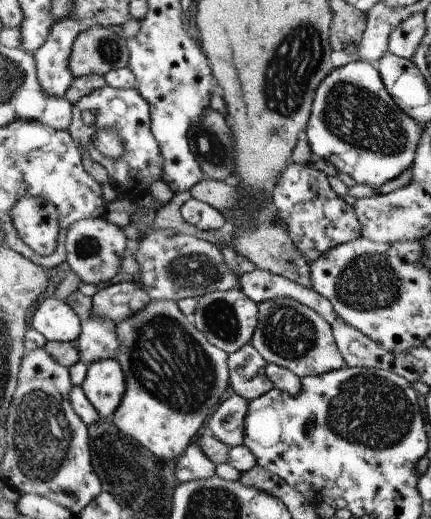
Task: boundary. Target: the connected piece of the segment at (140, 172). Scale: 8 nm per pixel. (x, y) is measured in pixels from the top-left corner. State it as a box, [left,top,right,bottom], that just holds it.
[69,85,163,197]

